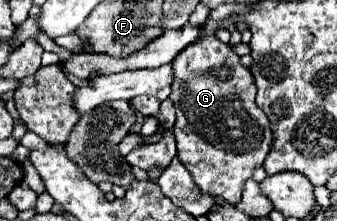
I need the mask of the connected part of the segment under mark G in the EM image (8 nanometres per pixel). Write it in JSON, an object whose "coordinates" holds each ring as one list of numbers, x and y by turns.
{"coordinates":[[206,20,200,42,176,56,170,98,176,106,174,136,180,162,204,192,238,204,244,182,252,178,270,152,272,130,268,116,254,102,256,84,250,68,242,66,240,56,216,38,216,30,226,24,230,20]]}

